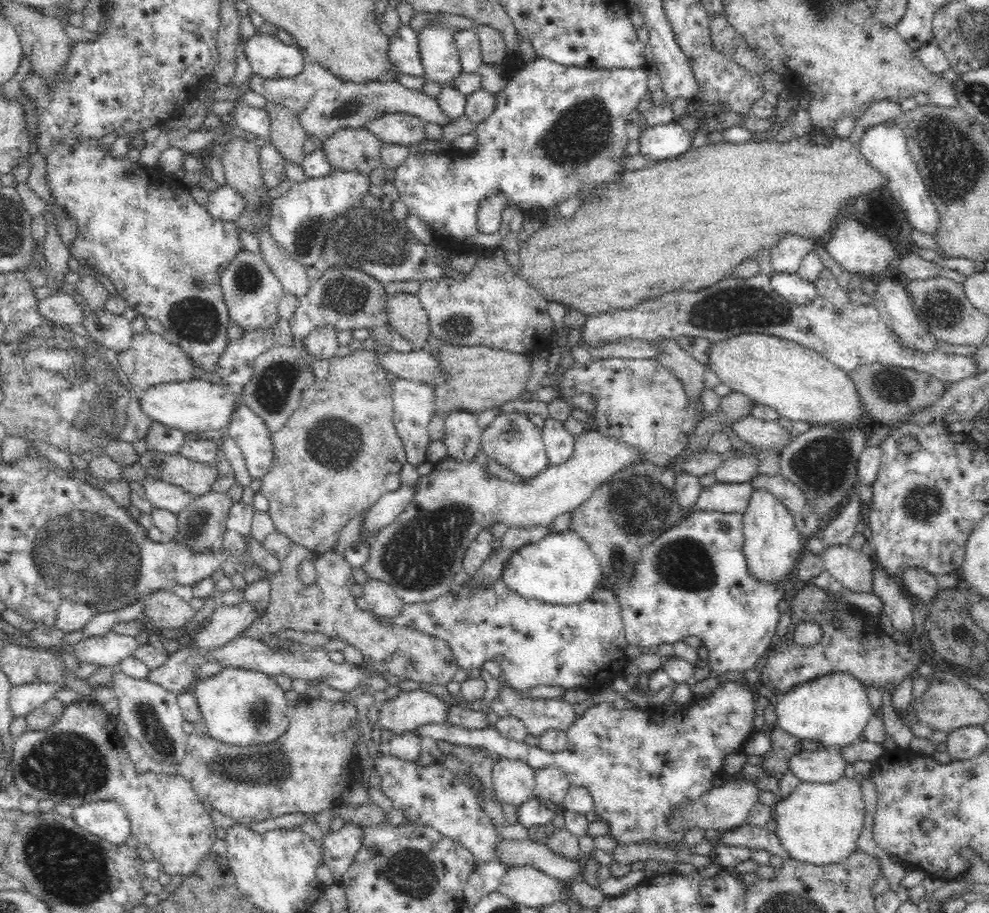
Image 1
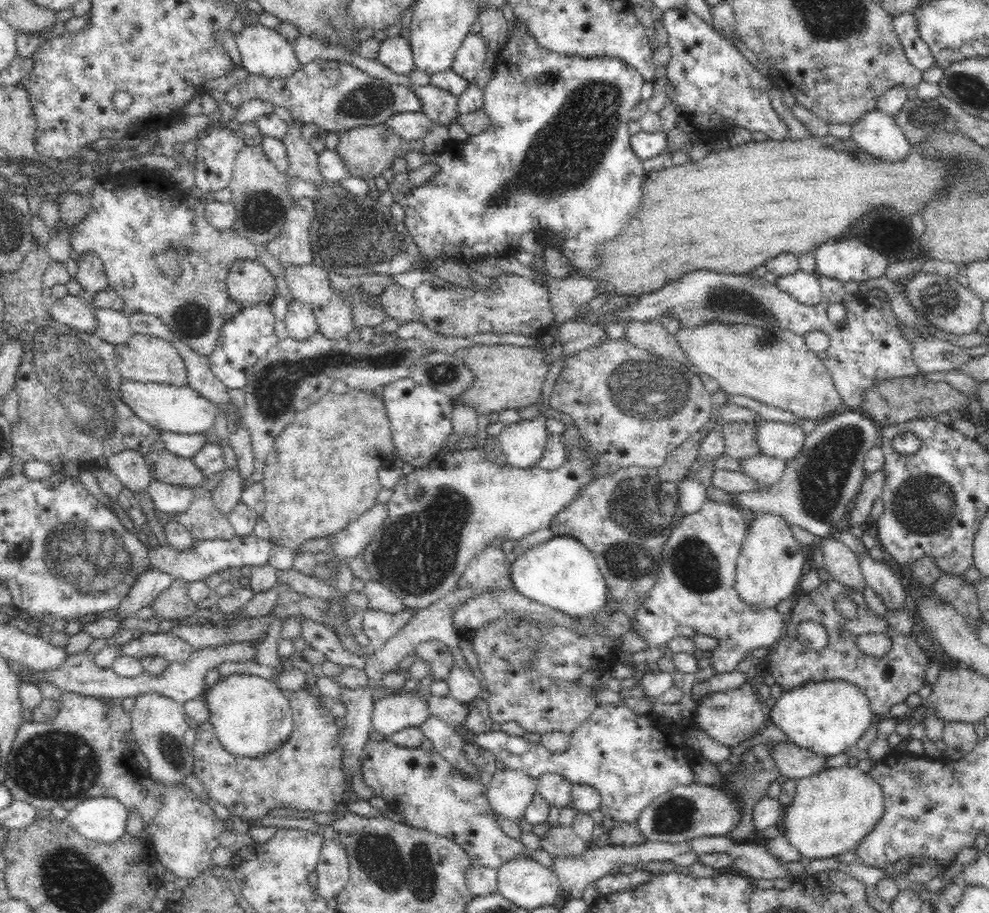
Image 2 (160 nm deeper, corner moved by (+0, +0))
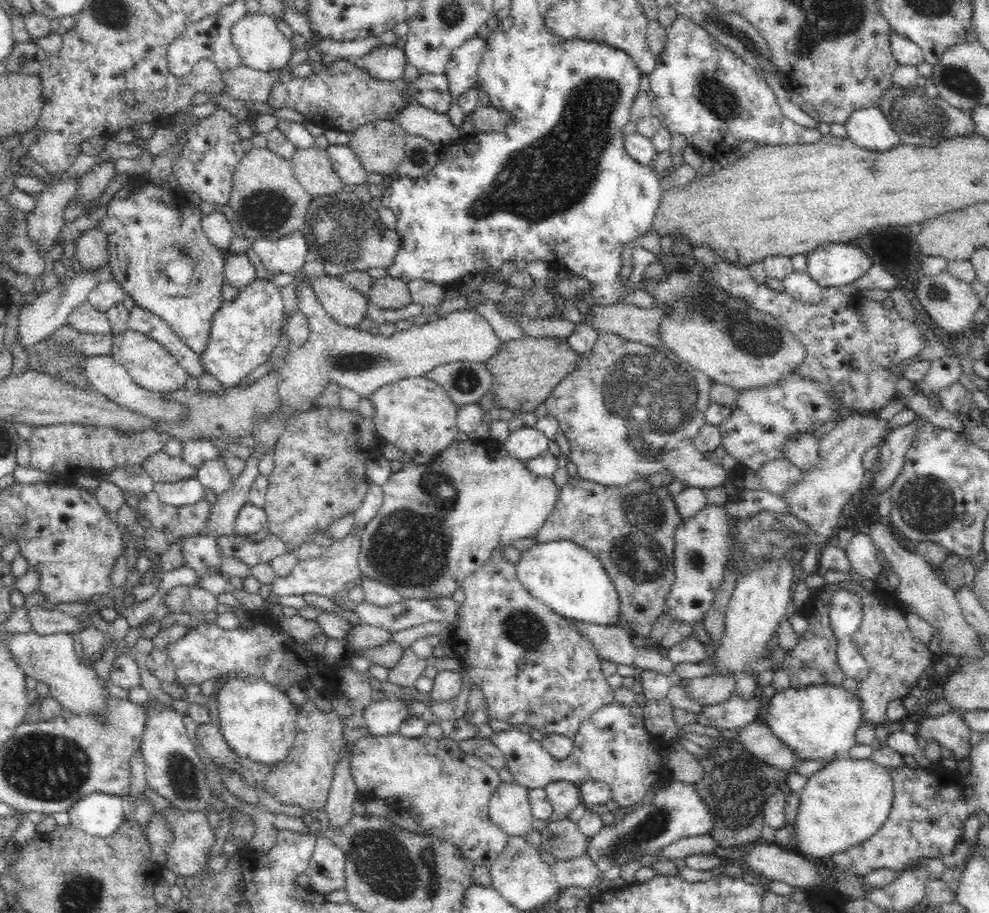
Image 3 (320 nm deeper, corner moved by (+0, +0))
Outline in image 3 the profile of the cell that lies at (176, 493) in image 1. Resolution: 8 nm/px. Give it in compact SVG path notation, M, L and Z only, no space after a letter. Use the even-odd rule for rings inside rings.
M195 475L176 482L154 483L153 491L164 504L188 506L202 500L205 488Z

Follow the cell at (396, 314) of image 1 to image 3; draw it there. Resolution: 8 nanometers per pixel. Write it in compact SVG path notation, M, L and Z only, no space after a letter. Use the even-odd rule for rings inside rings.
M389 275L373 279L367 296L371 304L384 309L400 309L413 302L407 284Z

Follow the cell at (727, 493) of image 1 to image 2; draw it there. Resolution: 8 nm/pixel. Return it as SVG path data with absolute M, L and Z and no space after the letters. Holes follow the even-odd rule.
M847 409L833 414L806 435L800 452L787 462L782 478L775 485L733 495L742 508L778 515L790 526L796 525L822 539L850 511L865 481L865 454L876 444L878 427L860 411Z

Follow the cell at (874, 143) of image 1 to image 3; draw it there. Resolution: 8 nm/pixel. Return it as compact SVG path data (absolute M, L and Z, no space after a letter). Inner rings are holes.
M878 106L854 110L844 124L847 136L868 150L882 152L901 143L898 133Z

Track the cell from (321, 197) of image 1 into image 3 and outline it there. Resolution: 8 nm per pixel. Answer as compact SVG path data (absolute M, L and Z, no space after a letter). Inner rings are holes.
M300 231L275 241L267 238L250 241L250 245L270 275L284 273L294 276L304 266L308 255L308 245Z

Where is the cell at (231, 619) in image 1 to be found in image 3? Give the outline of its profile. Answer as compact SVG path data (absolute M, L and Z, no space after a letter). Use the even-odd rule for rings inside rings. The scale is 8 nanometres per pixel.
M358 534L356 536L346 535L343 539L338 539L332 546L329 546L329 549L321 554L321 557L298 561L290 574L283 577L275 576L270 584L271 594L278 596L318 594L332 600L338 591L345 590L346 585L362 576L357 560L358 552Z

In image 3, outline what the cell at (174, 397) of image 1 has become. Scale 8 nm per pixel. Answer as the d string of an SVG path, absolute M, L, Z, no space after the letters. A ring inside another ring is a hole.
M97 355L86 358L82 371L84 371L88 383L90 383L94 390L103 394L106 398L117 402L120 406L125 406L132 411L144 415L144 417L152 418L154 421L174 421L176 423L185 414L185 408L180 403L162 399L159 392L136 385L132 377L126 372L126 369L118 362L115 362L110 355Z

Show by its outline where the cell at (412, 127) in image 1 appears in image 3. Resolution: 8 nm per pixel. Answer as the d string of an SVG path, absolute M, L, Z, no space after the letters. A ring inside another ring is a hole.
M418 103L408 105L395 119L407 134L417 134L443 146L460 137L459 128L454 126L448 113L430 110Z

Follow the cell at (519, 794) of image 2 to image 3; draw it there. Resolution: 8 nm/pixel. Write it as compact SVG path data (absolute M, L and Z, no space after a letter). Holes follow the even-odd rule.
M515 782L498 786L490 798L488 815L491 822L508 837L524 838L536 831L529 804L529 790Z

